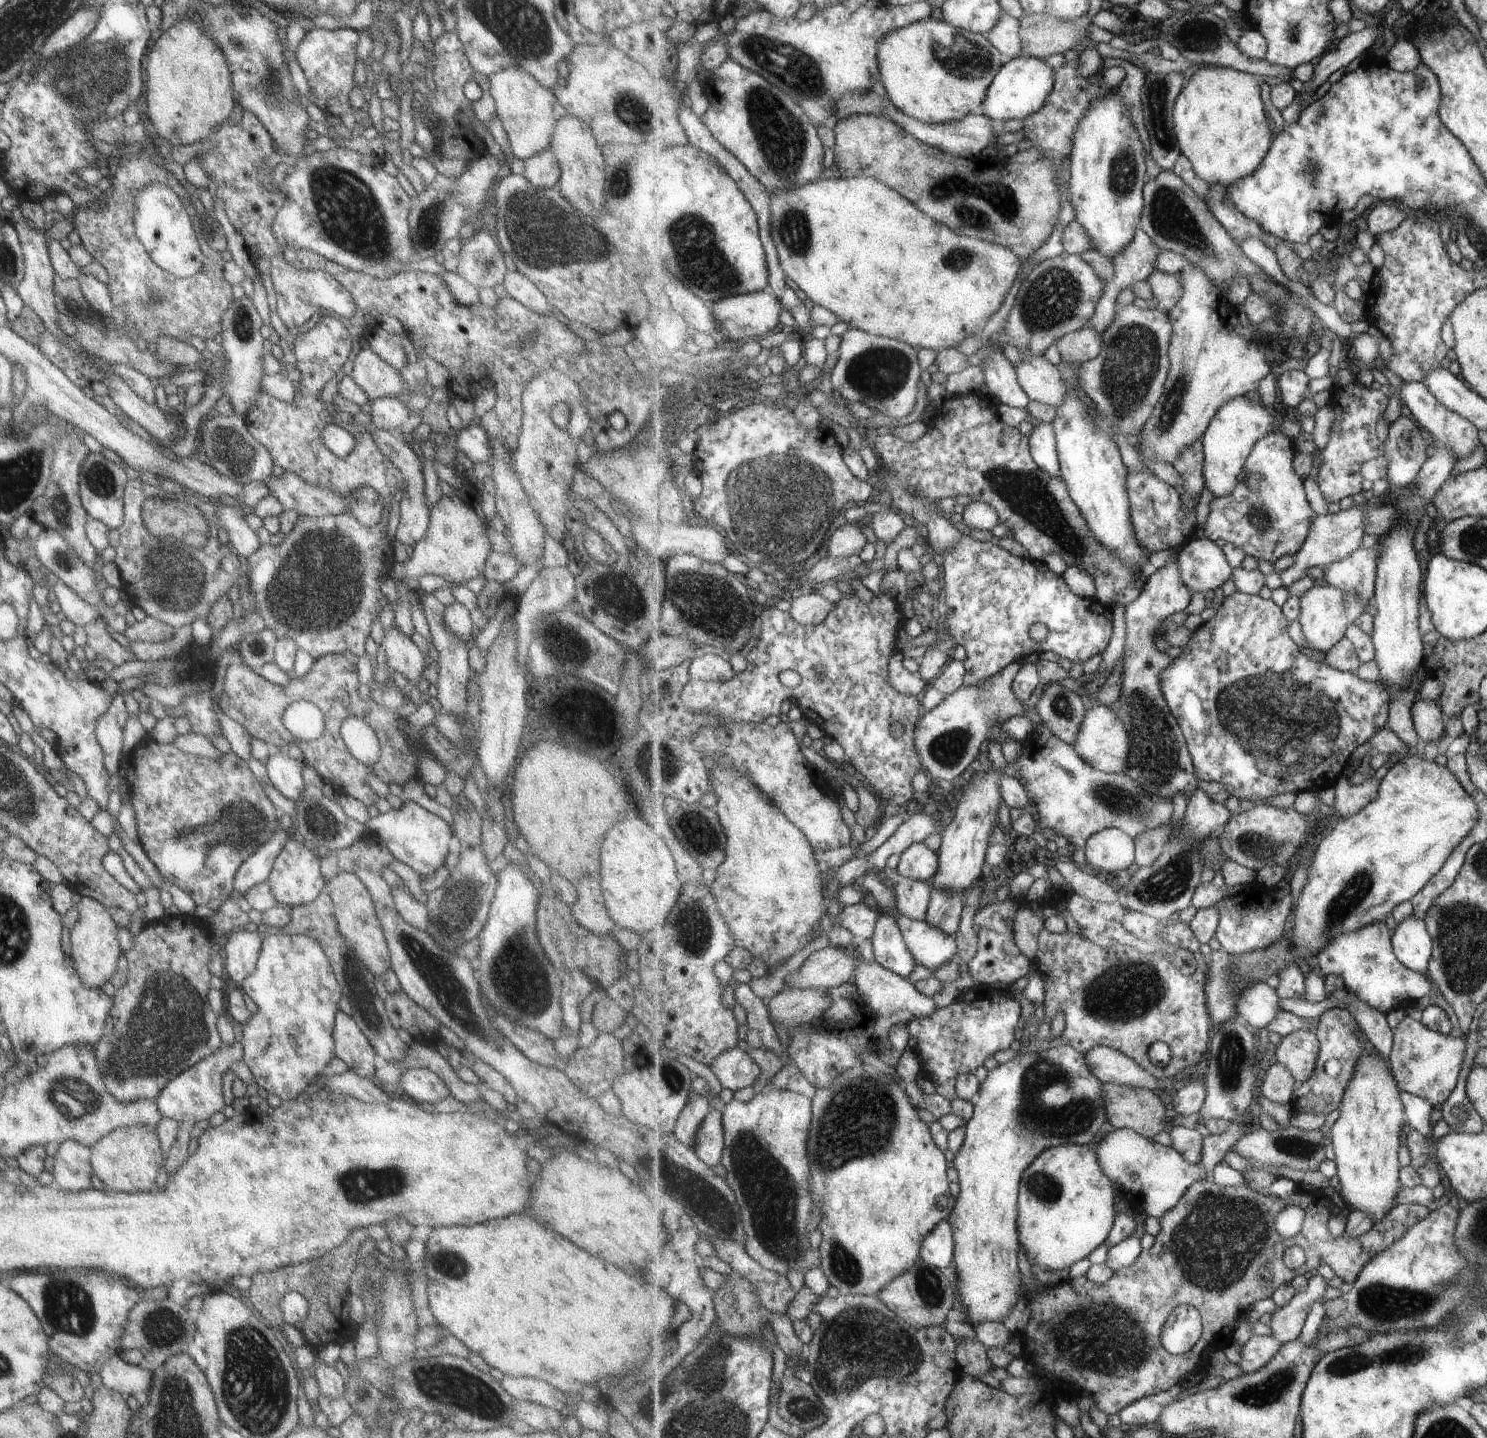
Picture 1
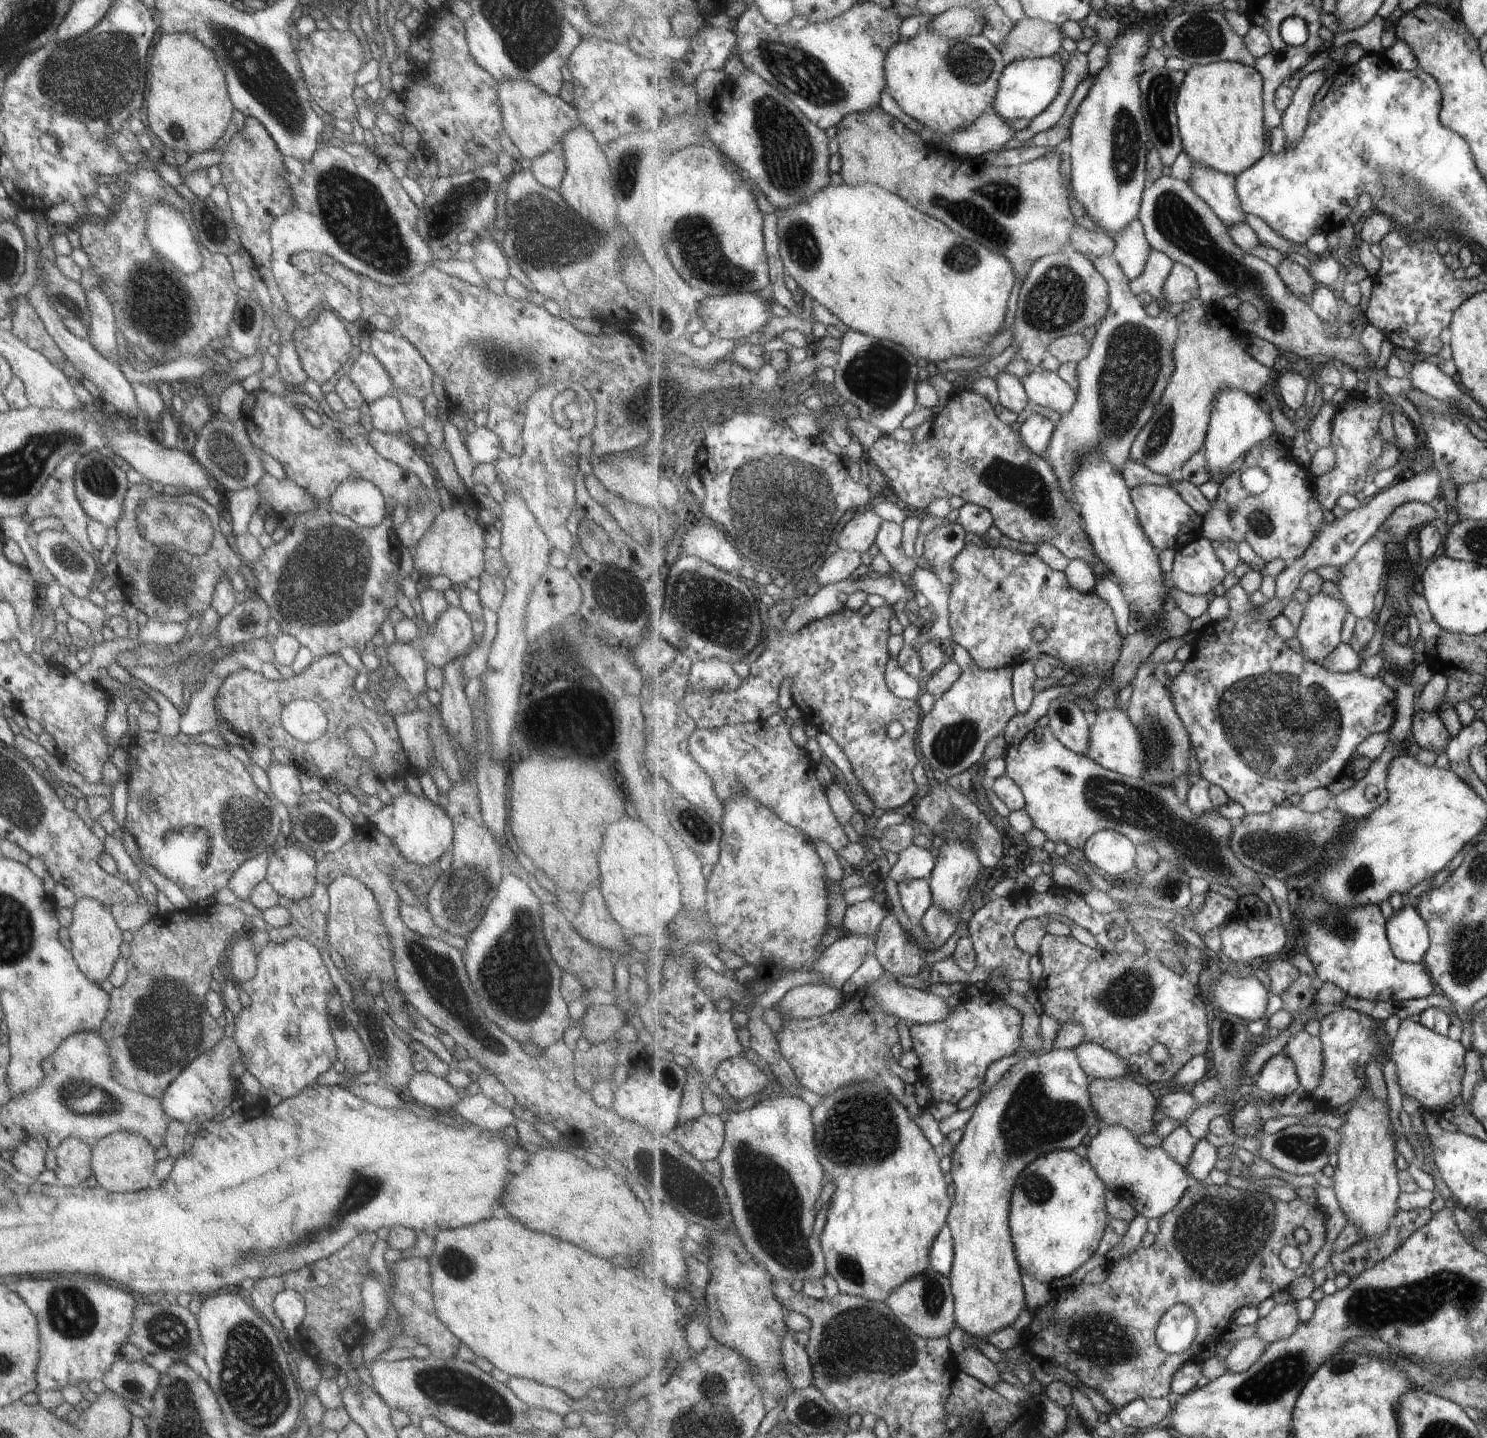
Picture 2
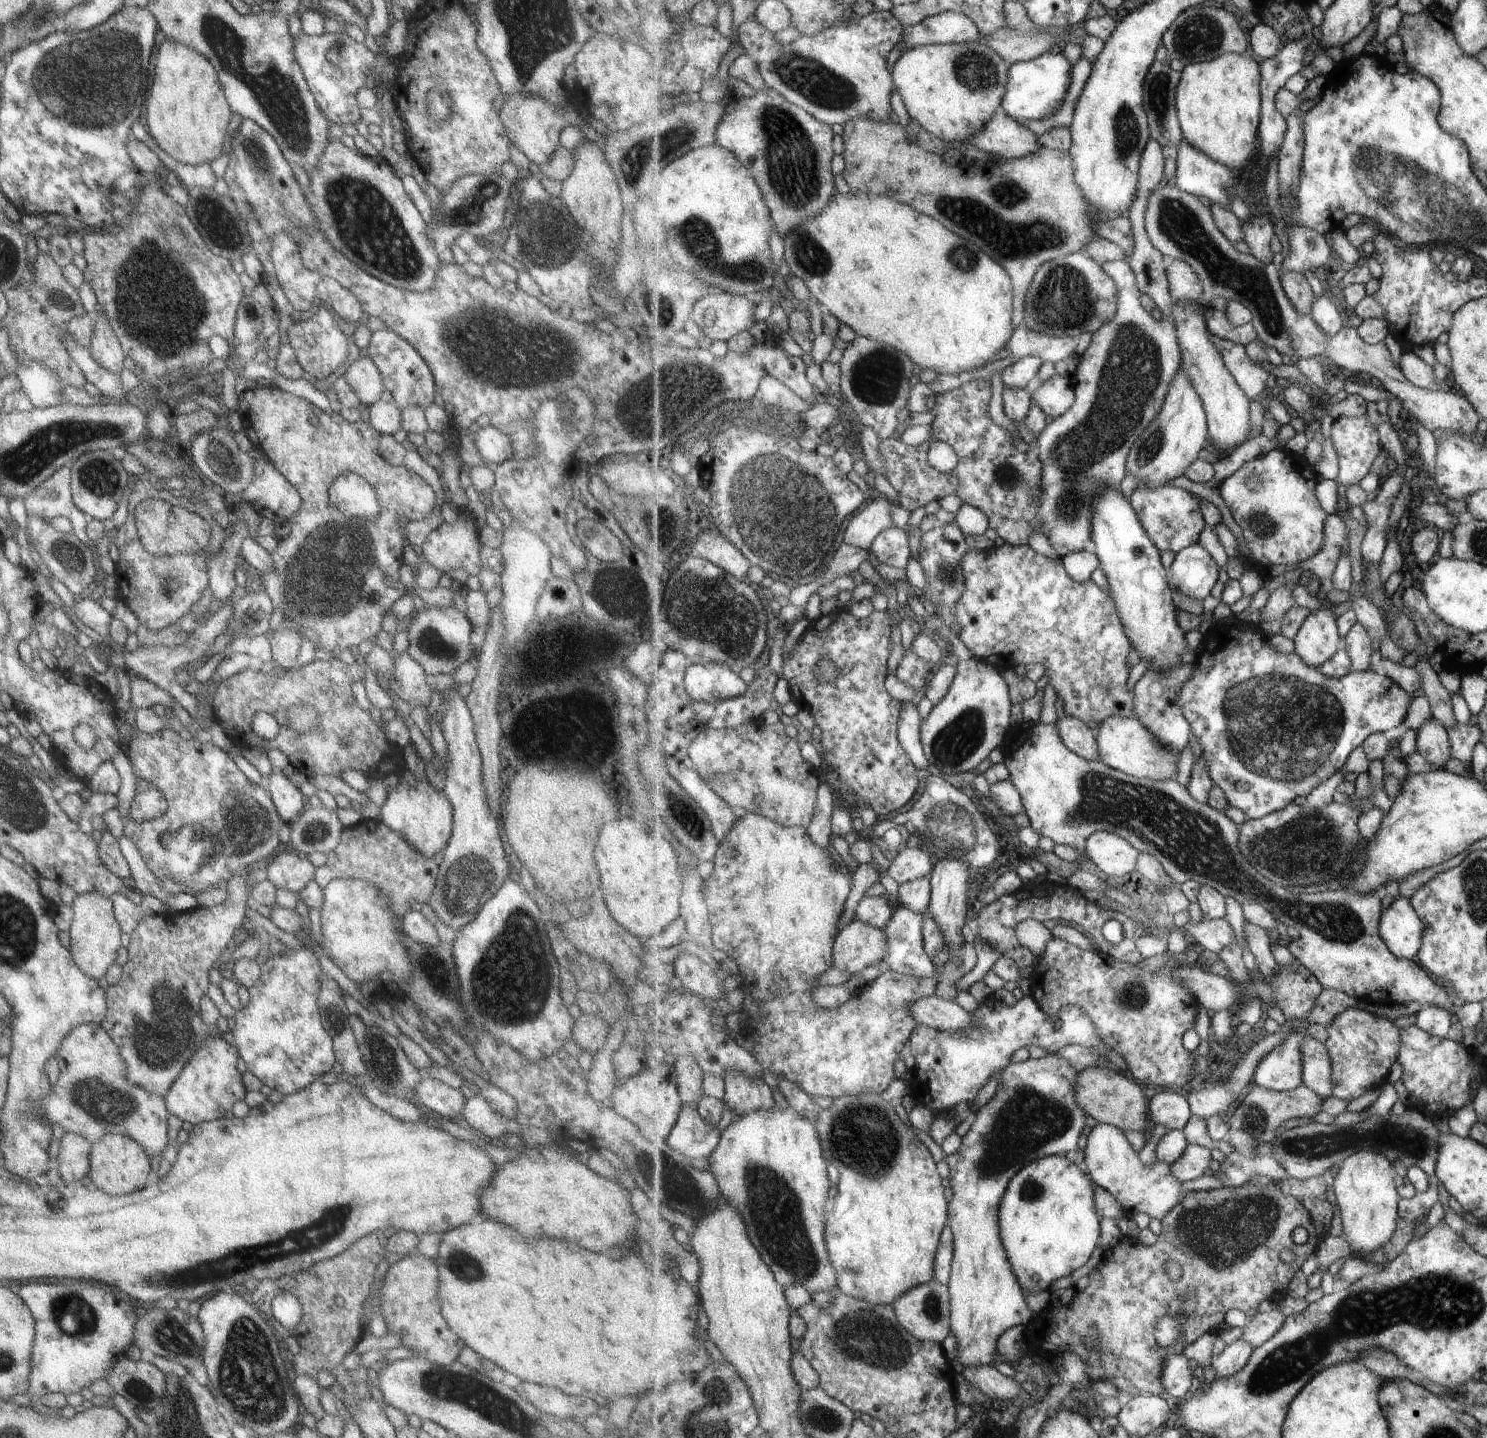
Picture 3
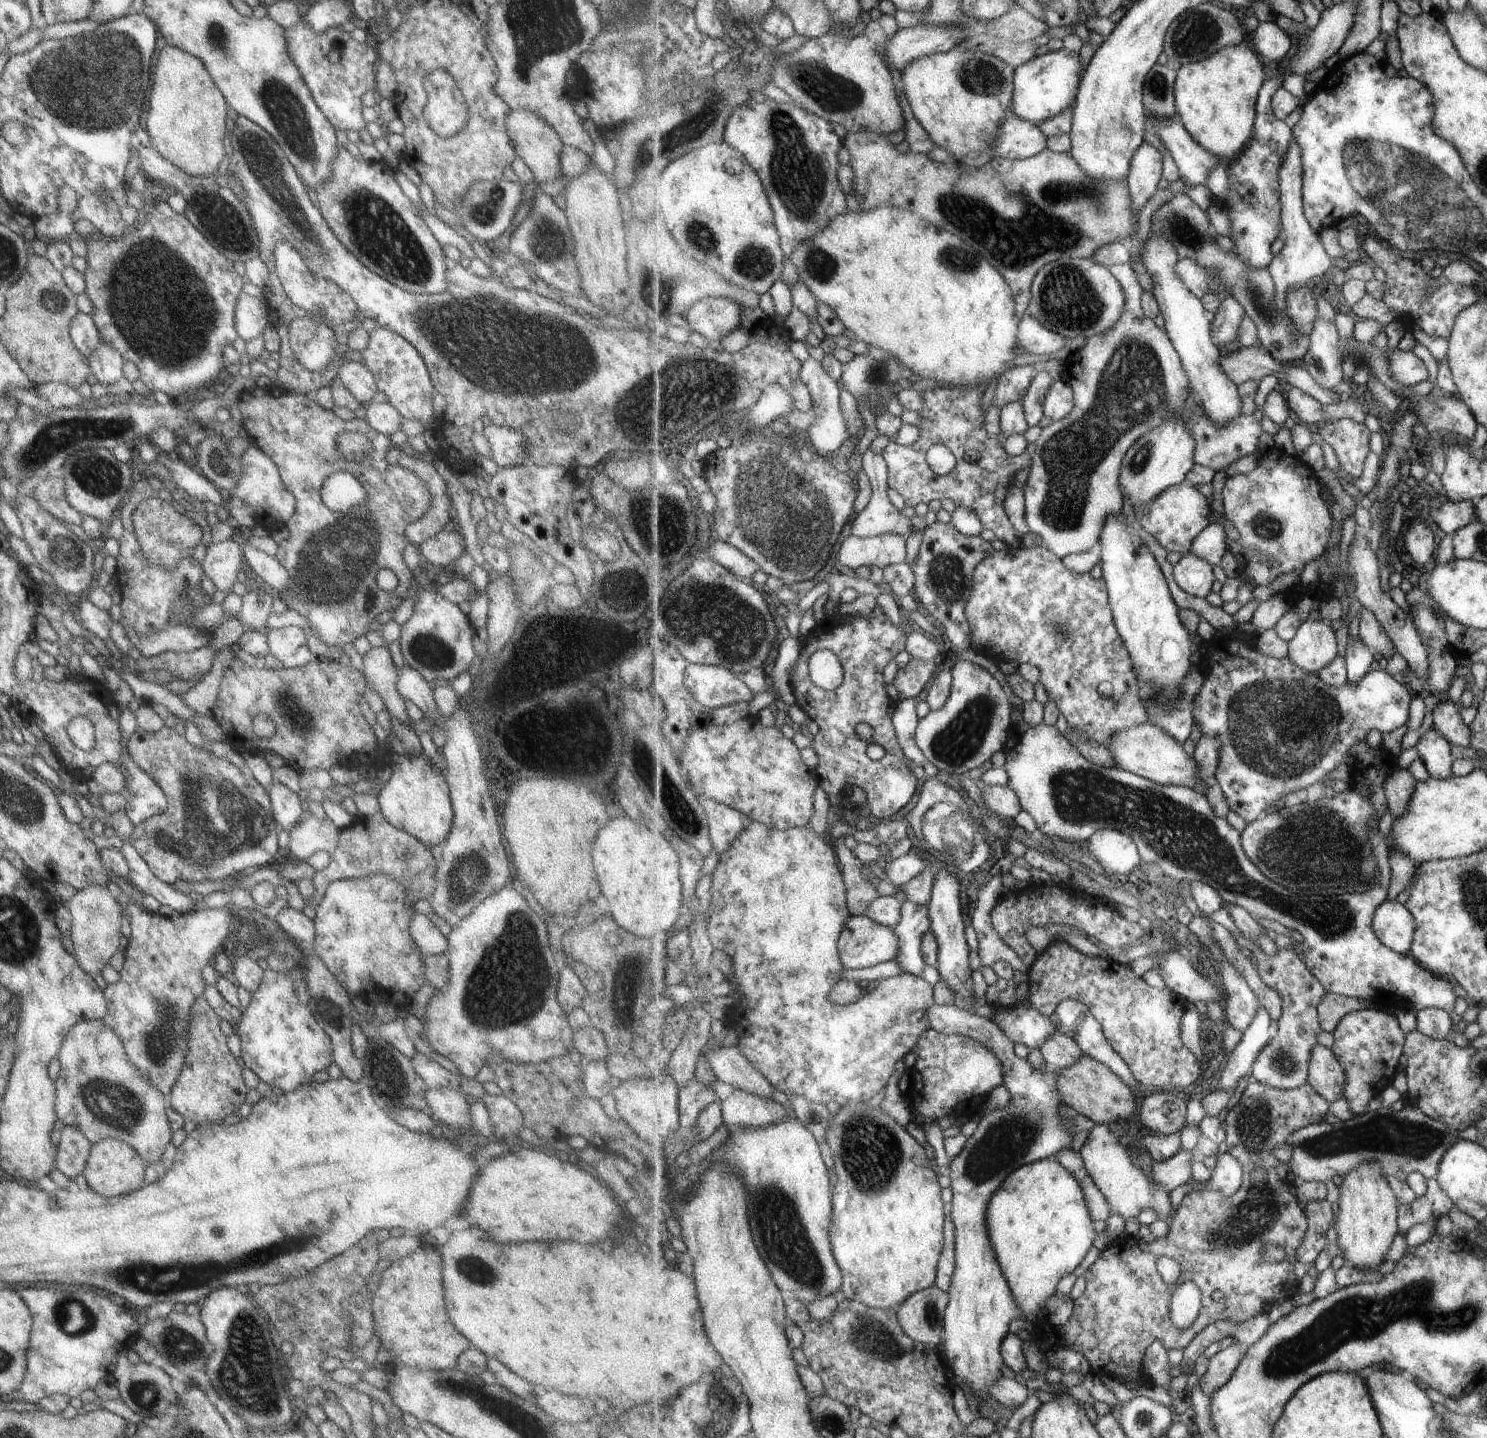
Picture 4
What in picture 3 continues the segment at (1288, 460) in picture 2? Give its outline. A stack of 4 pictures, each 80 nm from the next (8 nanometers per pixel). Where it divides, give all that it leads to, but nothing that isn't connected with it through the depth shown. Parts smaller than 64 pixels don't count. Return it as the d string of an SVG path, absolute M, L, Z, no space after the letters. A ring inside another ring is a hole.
M1281 449L1256 456L1218 485L1220 496L1238 526L1250 550L1253 570L1268 578L1267 568L1275 564L1300 564L1323 549L1325 520L1329 513L1317 498L1320 478L1305 457ZM1258 474L1261 482L1256 489L1247 486L1249 476Z

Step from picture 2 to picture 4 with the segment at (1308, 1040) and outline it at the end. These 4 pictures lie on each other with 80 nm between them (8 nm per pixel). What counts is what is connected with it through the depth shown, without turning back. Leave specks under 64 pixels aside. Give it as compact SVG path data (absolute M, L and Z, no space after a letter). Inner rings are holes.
M1317 1043L1312 1050L1308 1084L1325 1100L1335 1102L1346 1098L1346 1070L1333 1049Z

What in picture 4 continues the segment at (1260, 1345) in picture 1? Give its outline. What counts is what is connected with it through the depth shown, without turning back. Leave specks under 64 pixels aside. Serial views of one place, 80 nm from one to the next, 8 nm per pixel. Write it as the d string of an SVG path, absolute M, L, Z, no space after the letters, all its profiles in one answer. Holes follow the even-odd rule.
M1235 1343L1210 1358L1205 1374L1198 1382L1205 1396L1211 1398L1231 1380L1246 1352L1246 1346L1242 1343Z

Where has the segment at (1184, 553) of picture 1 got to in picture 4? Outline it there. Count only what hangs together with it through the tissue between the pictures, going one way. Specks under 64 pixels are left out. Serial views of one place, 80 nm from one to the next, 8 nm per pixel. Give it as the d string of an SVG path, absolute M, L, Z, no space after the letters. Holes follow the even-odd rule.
M1189 552L1174 566L1174 579L1194 597L1205 597L1216 583L1213 565L1196 553Z

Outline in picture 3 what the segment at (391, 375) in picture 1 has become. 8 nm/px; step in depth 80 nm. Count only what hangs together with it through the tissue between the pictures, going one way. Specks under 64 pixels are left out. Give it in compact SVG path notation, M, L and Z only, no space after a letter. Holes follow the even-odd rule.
M367 357L356 358L342 375L361 403L369 405L379 399L383 390L381 377Z

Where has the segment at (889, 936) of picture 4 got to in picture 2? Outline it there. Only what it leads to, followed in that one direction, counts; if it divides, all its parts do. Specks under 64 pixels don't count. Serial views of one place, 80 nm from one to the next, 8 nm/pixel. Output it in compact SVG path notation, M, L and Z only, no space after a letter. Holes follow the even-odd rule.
M843 935L826 948L811 971L826 974L829 986L840 989L861 968L867 956L876 954L877 945L877 935Z

